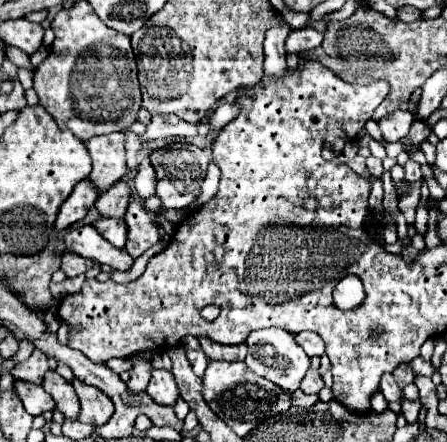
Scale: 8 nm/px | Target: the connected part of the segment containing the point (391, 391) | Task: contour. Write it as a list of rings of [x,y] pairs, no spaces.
[[[383,375],[383,379],[381,379],[381,393],[385,395],[387,401],[391,401],[391,403],[401,403],[401,389],[399,389],[399,385],[395,383],[393,375]]]

